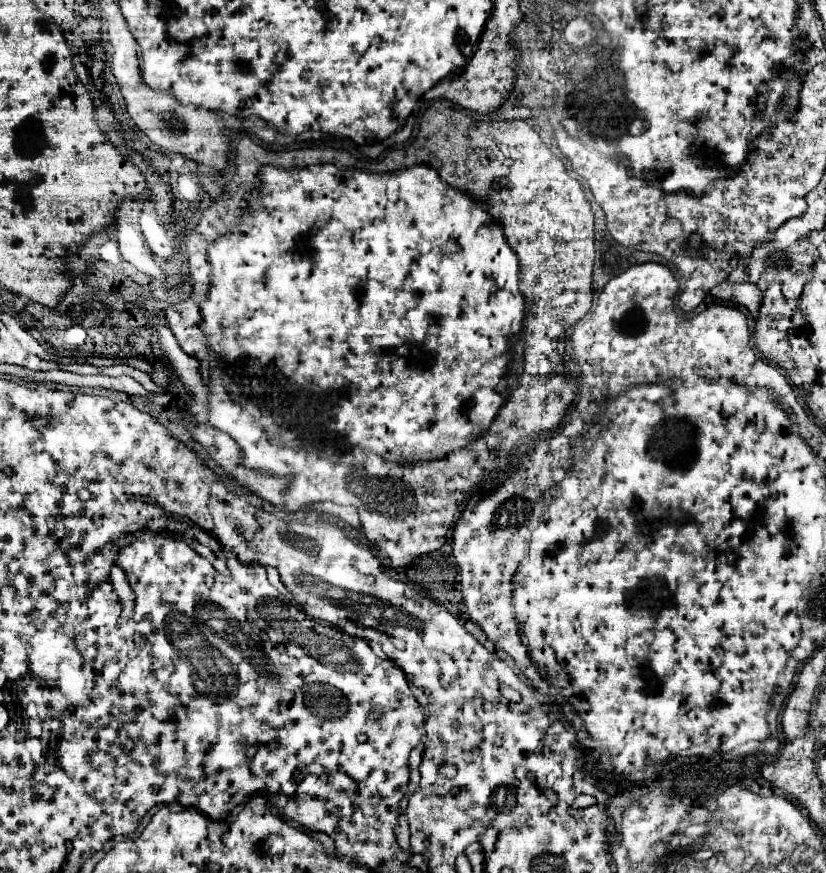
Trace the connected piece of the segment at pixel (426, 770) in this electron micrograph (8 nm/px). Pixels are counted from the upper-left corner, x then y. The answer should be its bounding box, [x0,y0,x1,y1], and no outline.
[420,763,438,789]

